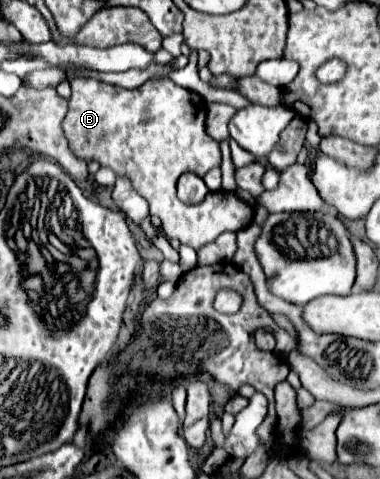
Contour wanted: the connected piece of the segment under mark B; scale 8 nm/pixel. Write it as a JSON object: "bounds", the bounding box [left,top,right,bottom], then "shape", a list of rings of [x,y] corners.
{"bounds":[64,78,254,250],"shape":[[[93,78],[69,79],[71,96],[68,114],[64,118],[64,130],[70,138],[76,156],[86,162],[98,160],[100,166],[112,168],[116,174],[124,174],[132,180],[132,186],[148,200],[150,214],[162,220],[166,238],[178,238],[182,244],[198,250],[204,244],[216,240],[226,230],[240,230],[254,218],[254,208],[240,198],[238,204],[196,204],[188,206],[176,196],[176,180],[184,172],[204,174],[214,166],[220,166],[220,148],[214,138],[206,134],[206,106],[202,96],[177,85],[169,78],[148,80],[140,88],[129,90],[108,85]]]}

